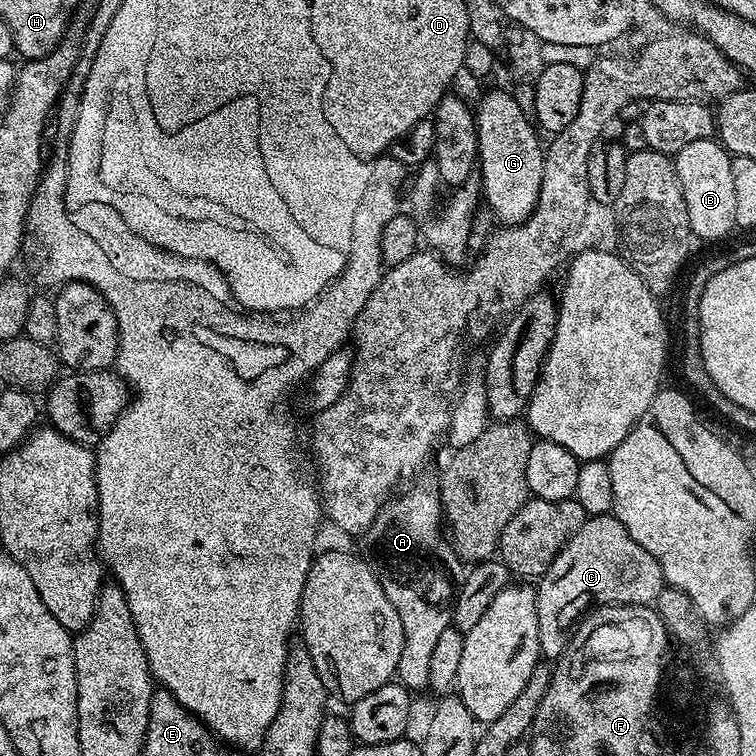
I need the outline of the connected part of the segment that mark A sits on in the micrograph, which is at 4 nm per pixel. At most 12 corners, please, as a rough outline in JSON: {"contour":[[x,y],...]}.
{"contour":[[433,489],[385,503],[366,559],[402,618],[396,667],[428,688],[458,557]]}

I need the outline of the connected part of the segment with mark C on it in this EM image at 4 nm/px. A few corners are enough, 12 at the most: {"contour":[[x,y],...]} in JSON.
{"contour":[[615,514],[590,516],[539,577],[559,658],[593,606],[655,605],[662,566]]}

